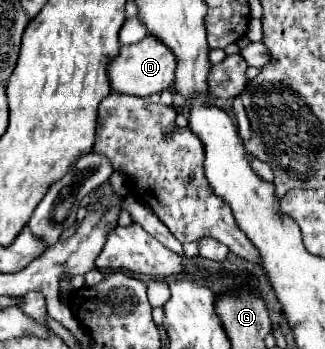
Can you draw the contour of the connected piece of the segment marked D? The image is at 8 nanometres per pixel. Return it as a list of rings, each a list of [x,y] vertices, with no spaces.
[[[144,37],[140,43],[124,45],[120,53],[108,63],[110,87],[116,93],[126,93],[134,97],[150,97],[172,87],[174,81],[174,57],[166,45],[154,41],[154,37]]]

